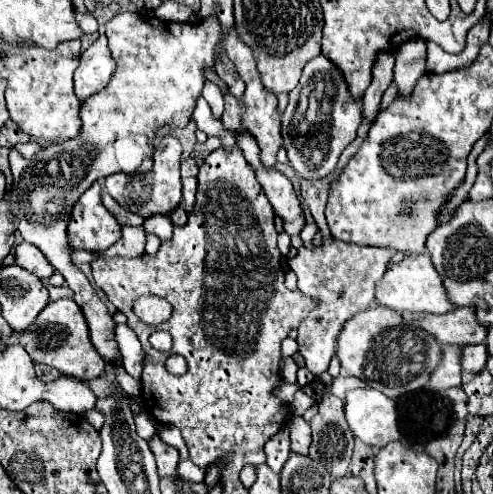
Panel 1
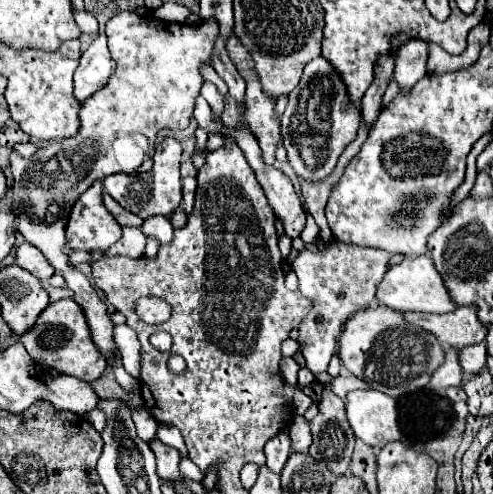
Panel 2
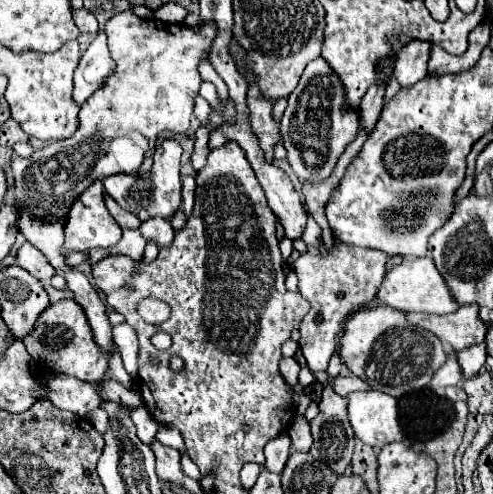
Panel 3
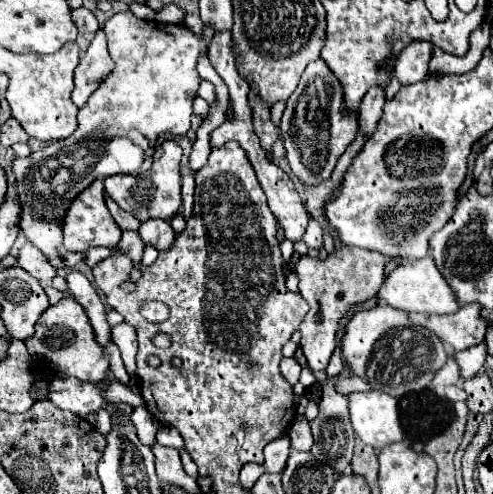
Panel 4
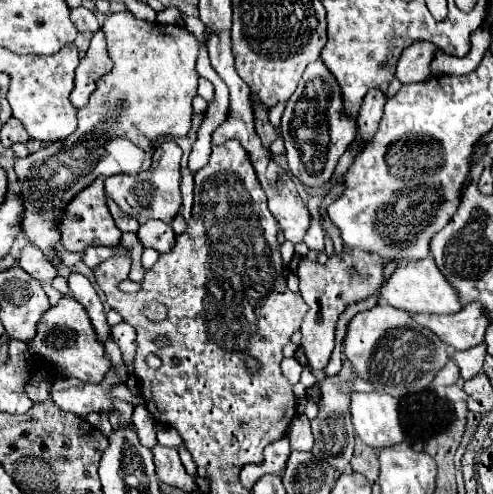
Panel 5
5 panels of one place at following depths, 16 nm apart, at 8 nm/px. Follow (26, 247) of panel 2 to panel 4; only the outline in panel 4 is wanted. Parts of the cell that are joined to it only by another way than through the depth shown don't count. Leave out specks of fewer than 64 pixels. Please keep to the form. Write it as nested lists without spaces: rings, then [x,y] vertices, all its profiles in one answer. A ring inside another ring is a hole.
[[[26,242],[24,248],[20,250],[18,266],[24,268],[30,276],[38,278],[40,282],[52,280],[56,276],[56,268],[50,264],[50,260],[34,244],[30,244],[30,242]]]

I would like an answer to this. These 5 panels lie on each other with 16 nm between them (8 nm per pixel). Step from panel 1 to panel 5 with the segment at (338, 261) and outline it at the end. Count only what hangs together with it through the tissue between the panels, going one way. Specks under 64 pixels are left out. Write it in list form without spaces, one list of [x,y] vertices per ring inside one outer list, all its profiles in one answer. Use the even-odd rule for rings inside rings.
[[[344,248],[344,254],[332,256],[324,264],[316,260],[302,260],[298,264],[298,278],[300,278],[300,294],[304,302],[308,304],[308,314],[302,322],[302,348],[308,356],[308,366],[322,370],[330,354],[334,350],[334,330],[338,316],[346,310],[348,304],[358,302],[362,298],[368,298],[374,294],[382,284],[382,258],[362,252],[362,250],[348,250]]]

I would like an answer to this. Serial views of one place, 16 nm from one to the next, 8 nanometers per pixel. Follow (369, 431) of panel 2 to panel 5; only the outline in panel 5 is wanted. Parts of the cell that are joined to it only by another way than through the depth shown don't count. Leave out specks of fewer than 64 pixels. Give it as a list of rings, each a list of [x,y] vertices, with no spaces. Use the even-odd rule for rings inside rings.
[[[356,392],[350,404],[352,424],[360,440],[376,450],[404,442],[398,398],[386,392]]]

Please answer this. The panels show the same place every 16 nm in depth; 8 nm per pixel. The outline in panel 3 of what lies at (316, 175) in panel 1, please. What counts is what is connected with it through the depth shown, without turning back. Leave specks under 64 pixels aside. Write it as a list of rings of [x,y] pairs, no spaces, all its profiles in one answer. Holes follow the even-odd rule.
[[[324,58],[312,60],[300,78],[300,84],[290,94],[288,108],[280,120],[280,134],[294,174],[308,184],[326,180],[332,174],[340,154],[356,138],[358,128],[358,112],[352,112],[346,106],[344,88],[338,76],[328,68]]]

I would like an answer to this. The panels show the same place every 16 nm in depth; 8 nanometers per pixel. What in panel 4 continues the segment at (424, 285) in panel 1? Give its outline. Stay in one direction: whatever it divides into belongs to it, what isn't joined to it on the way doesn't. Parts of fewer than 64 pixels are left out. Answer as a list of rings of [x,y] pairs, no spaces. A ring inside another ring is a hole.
[[[432,256],[420,260],[408,260],[394,268],[394,272],[380,286],[378,298],[386,300],[392,308],[404,312],[428,312],[428,314],[452,314],[460,310],[460,302],[456,300],[456,292],[452,292],[450,284],[444,280],[440,270],[436,268]]]

